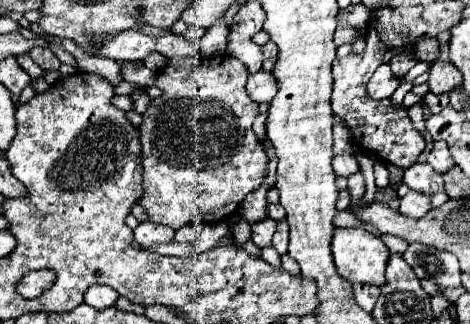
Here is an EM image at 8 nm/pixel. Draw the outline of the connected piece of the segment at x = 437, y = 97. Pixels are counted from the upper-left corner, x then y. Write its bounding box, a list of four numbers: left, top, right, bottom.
[425,92,449,114]

